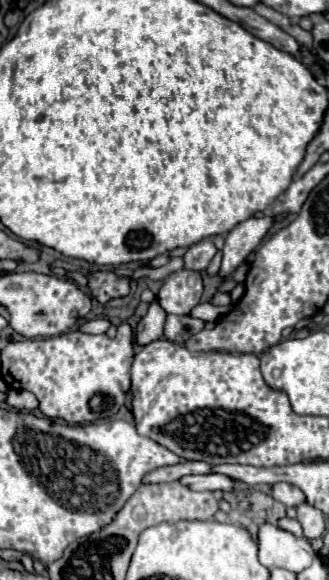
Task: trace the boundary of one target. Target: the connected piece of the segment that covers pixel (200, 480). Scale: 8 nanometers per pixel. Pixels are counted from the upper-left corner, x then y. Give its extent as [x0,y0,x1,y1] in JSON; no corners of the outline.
[180,474,234,492]

